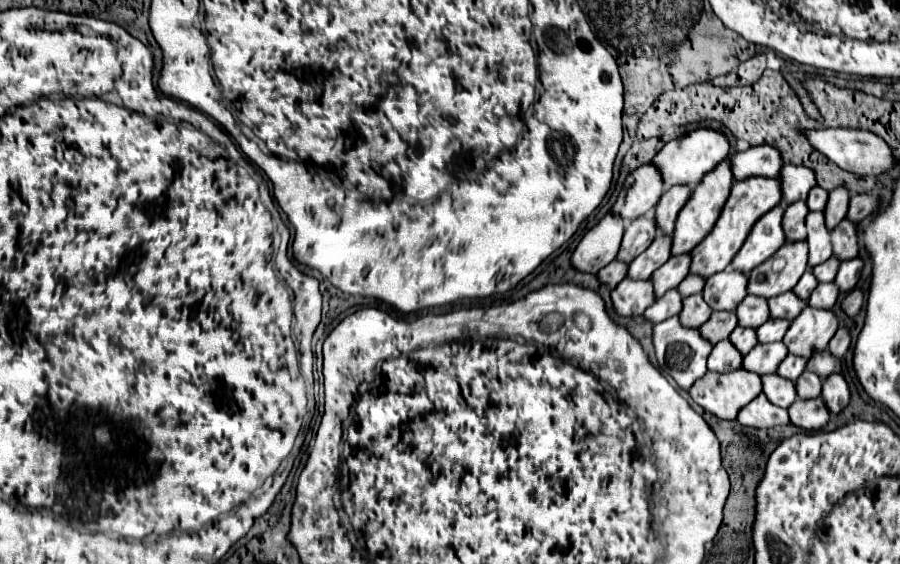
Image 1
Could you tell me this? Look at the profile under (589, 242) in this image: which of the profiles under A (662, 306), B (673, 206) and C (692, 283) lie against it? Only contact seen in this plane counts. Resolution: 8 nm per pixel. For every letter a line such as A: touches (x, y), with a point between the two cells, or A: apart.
A: apart
B: apart
C: apart

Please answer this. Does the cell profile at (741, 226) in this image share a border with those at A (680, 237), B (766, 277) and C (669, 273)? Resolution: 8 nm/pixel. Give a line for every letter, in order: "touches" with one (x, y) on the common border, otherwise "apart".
A: touches (717, 219)
B: apart
C: touches (690, 263)

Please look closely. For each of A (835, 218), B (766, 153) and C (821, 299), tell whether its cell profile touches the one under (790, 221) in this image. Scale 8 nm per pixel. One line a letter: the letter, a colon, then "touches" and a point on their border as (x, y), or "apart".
A: apart
B: apart
C: apart

